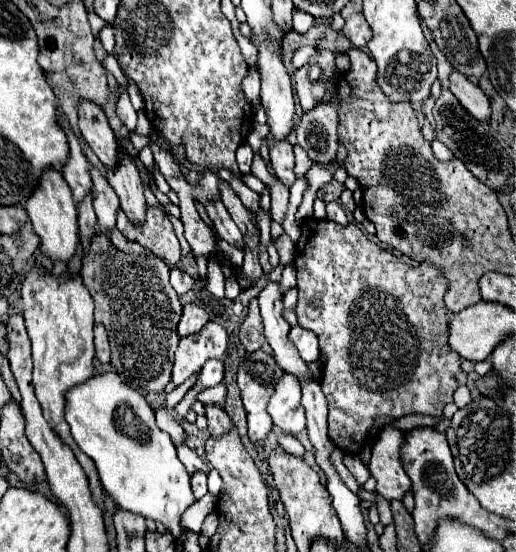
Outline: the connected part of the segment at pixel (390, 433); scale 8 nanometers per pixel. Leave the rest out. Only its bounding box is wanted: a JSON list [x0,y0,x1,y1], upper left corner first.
[369,427,413,503]

